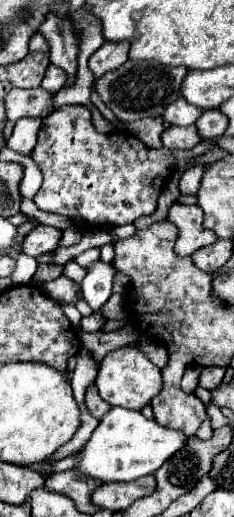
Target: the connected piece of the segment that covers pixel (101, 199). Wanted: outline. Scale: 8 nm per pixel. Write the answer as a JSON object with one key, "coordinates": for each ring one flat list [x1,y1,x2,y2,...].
{"coordinates":[[63,105,51,111,41,123,33,161,43,173,43,185,33,201,39,209,65,215,73,221,89,225,127,225,141,215,151,215,157,209,157,197,167,177,211,147,211,141,201,141,183,153,149,149,129,133,97,133,87,107]]}

